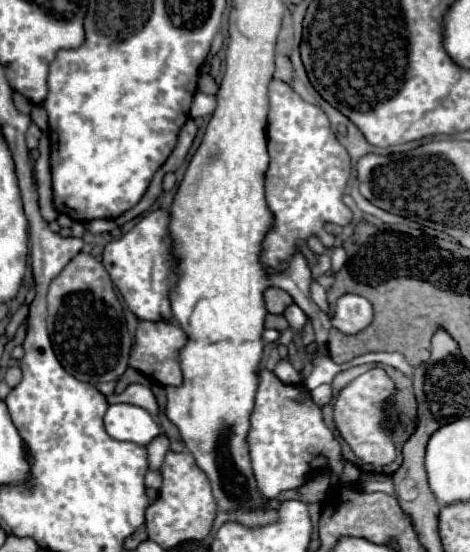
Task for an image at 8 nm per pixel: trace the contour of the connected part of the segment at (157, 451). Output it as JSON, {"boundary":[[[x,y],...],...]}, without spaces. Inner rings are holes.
{"boundary":[[[158,434],[150,444],[148,444],[148,462],[150,462],[150,470],[160,470],[164,454],[170,450],[170,440],[166,434]]]}

